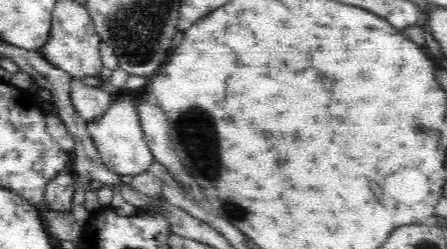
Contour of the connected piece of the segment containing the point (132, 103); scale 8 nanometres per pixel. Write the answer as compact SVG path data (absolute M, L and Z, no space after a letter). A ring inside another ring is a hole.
M122 90L114 97L113 103L105 115L96 117L88 123L91 141L97 148L98 154L106 167L120 175L136 176L146 172L154 163L154 157L146 144L145 133L141 128L138 105L141 97L137 93ZM138 97L139 99L136 99Z

